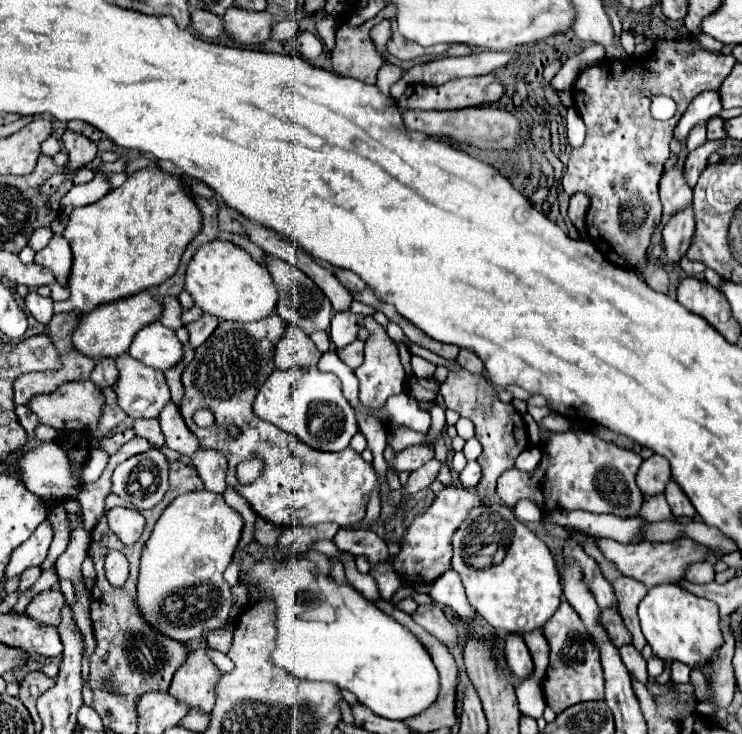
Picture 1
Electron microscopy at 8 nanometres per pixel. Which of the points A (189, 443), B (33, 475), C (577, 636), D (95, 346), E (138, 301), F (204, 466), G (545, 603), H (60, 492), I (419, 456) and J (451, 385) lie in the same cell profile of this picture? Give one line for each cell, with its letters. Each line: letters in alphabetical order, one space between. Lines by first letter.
A
B H
C
D E
F
G
I
J

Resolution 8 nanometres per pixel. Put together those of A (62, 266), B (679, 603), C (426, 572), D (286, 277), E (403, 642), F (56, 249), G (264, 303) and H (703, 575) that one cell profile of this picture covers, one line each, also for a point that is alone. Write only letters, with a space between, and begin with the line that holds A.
A F
B
C
D
E
G
H

